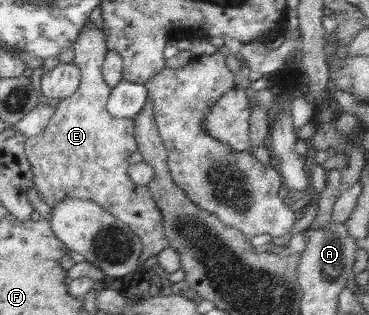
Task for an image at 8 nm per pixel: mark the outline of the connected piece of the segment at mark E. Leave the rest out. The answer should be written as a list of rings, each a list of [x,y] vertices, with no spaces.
[[[88,21],[79,34],[79,40],[75,42],[73,52],[75,60],[72,64],[79,68],[81,74],[79,90],[73,96],[61,99],[57,110],[53,113],[43,132],[32,138],[27,138],[24,144],[26,158],[32,171],[33,187],[51,208],[57,201],[68,198],[92,200],[99,204],[103,210],[115,216],[117,220],[129,224],[136,236],[140,236],[142,239],[143,248],[140,260],[144,262],[150,256],[169,247],[171,242],[168,242],[163,234],[161,211],[155,204],[151,191],[147,185],[135,184],[129,179],[131,165],[128,158],[138,150],[134,135],[135,127],[132,119],[119,118],[107,111],[107,102],[109,102],[112,89],[104,81],[101,71],[107,55],[103,32]]]

